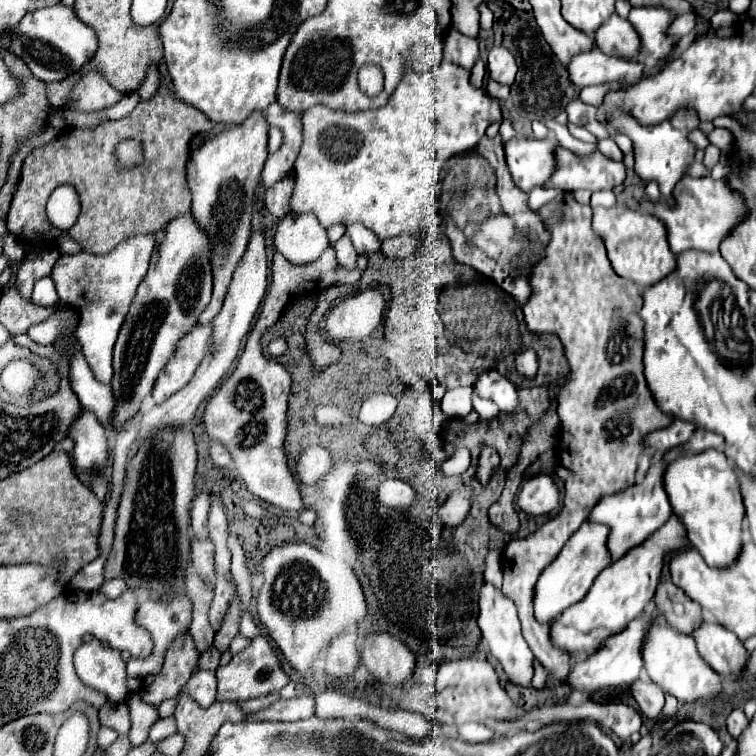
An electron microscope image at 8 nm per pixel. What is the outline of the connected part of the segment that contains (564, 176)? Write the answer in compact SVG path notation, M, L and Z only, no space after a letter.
M558 148L556 160L556 176L546 188L560 188L564 192L574 190L612 190L626 180L626 166L622 162L614 162L600 152L594 152L582 160L578 160L572 152Z

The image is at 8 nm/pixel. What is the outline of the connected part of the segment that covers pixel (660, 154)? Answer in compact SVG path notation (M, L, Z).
M680 108L666 124L654 124L654 126L642 126L634 116L630 116L622 110L613 111L608 120L612 128L616 128L618 134L624 134L632 140L634 160L636 160L636 164L634 164L636 174L646 182L652 182L652 180L658 182L660 194L664 196L666 204L676 206L674 188L688 174L686 170L694 162L694 154L696 154L696 146L688 138L688 134L694 128L698 128L698 124L700 124L700 118L696 118L696 110Z

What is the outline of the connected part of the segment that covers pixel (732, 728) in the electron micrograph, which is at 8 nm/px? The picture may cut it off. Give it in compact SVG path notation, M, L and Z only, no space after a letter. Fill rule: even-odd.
M734 708L730 712L730 716L726 718L726 730L728 730L728 734L732 738L738 738L746 730L746 726L748 726L748 720L746 720L742 708Z

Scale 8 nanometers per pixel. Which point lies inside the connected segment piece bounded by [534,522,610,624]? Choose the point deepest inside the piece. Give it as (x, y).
(566, 581)

